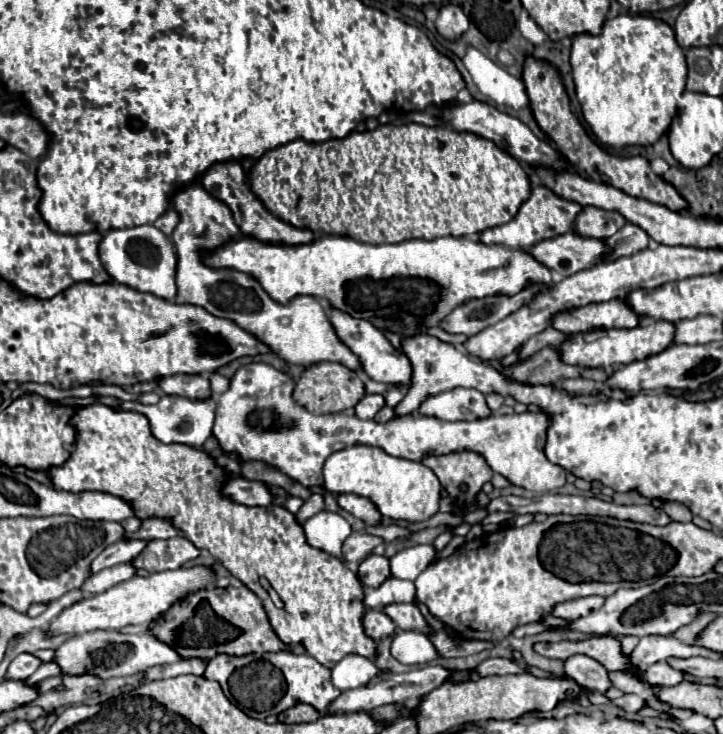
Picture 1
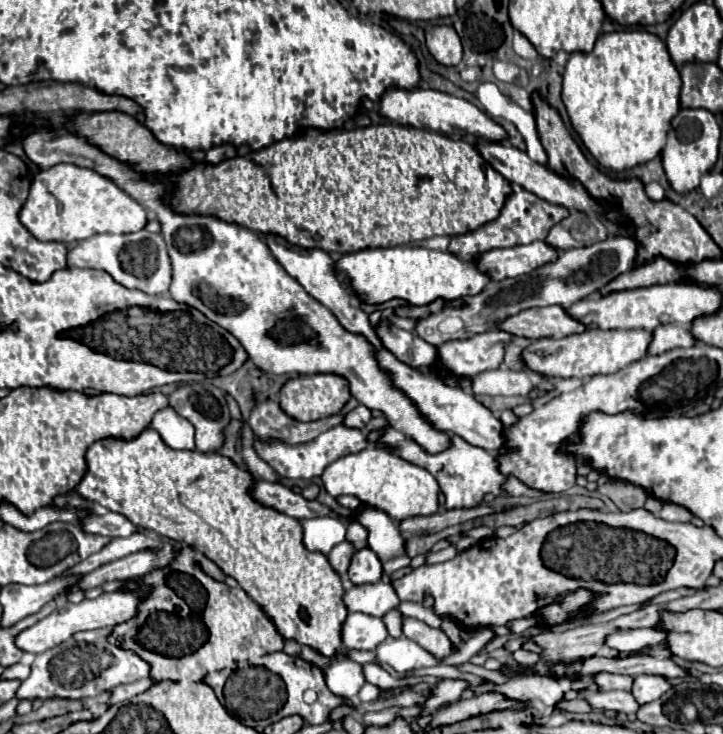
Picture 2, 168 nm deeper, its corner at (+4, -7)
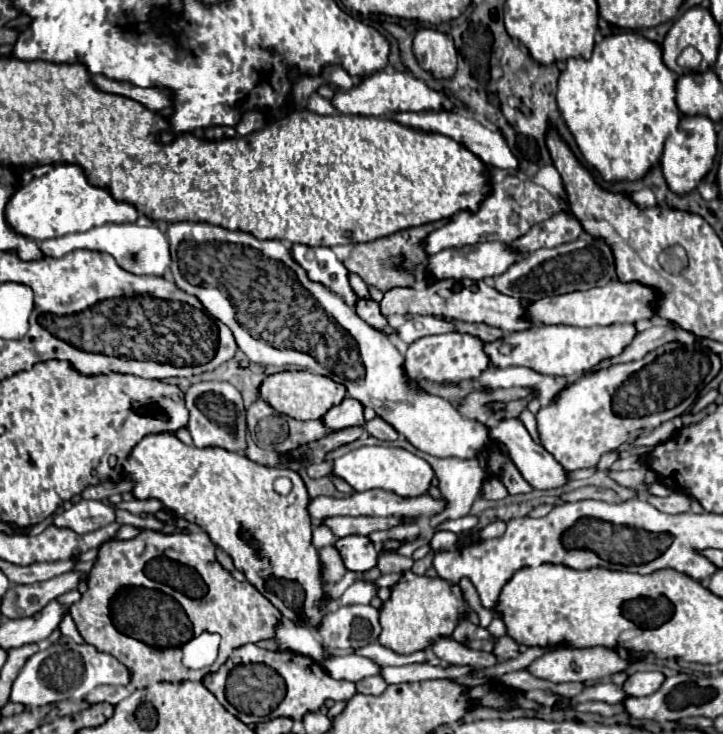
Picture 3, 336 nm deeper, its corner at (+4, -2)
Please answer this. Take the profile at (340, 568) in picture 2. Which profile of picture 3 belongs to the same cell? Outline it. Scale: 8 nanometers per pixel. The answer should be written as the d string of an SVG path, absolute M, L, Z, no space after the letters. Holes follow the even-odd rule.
M326 546L326 548L318 550L318 558L320 558L320 566L322 566L322 582L334 584L346 574L346 566L344 566L338 550L334 550L334 546Z

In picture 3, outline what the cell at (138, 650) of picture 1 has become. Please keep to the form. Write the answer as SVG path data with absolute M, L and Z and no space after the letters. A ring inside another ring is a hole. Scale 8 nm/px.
M50 644L48 648L34 654L26 662L26 666L18 672L18 678L12 684L10 702L18 702L24 706L46 706L62 700L80 700L100 684L126 686L128 682L130 682L130 676L126 666L122 666L114 656L94 650L94 646Z

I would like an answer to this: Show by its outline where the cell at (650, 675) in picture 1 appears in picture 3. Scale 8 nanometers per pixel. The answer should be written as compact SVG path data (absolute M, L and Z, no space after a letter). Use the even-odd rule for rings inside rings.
M634 672L626 678L622 690L628 696L648 696L654 694L662 682L664 682L662 672Z

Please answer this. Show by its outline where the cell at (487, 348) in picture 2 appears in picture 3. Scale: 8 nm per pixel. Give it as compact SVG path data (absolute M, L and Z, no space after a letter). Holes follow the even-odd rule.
M458 332L420 338L406 348L404 374L414 384L420 384L422 380L444 382L444 384L460 384L464 380L476 380L490 366L490 358L486 358L482 346L484 342L480 338Z

